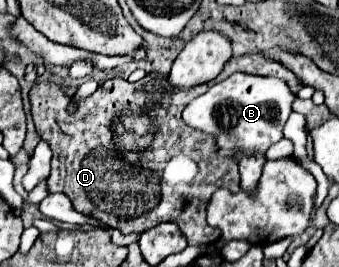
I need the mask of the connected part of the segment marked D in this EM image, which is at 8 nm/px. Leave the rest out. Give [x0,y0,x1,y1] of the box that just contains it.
[29,74,239,246]

